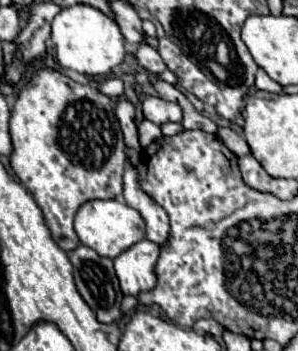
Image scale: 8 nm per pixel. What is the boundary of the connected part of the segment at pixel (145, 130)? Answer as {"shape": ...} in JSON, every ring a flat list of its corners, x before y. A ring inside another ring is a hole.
{"shape":[[141,119,141,123,139,123,139,143,141,143,141,147,145,149,153,141,159,141,159,137,163,137,159,125,155,125,147,119]]}

